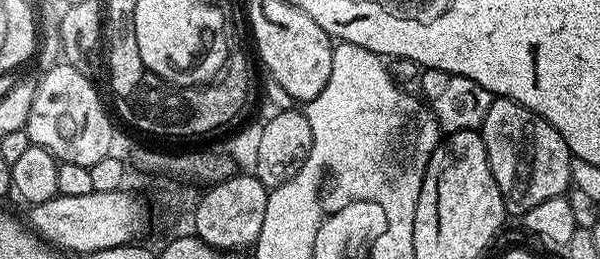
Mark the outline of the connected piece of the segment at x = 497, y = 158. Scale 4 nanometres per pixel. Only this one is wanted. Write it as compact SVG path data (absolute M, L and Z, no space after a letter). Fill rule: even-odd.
M495 97L492 108L488 108L488 116L484 116L480 133L507 215L525 216L536 204L563 197L571 189L572 155L568 144L564 144L564 136L560 136L548 120L536 116L519 102Z

